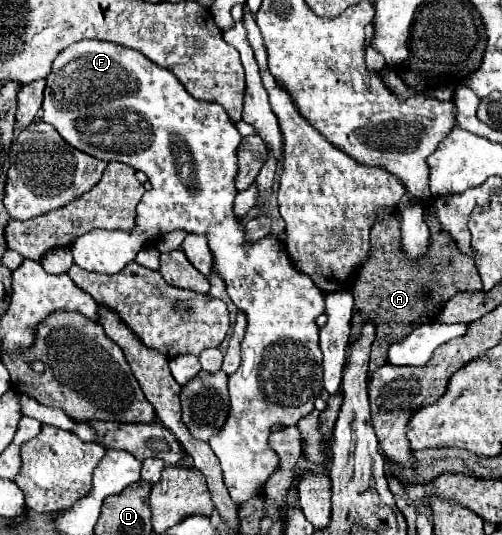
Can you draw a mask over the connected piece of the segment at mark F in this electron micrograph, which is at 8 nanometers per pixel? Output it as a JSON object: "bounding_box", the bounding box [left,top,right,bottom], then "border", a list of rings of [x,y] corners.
{"bounding_box":[43,40,323,502],"border":[[[81,40],[59,52],[47,76],[43,122],[55,126],[63,140],[77,150],[105,162],[125,162],[135,170],[145,172],[153,184],[151,192],[145,192],[137,204],[137,224],[133,230],[91,230],[73,242],[71,254],[77,266],[89,272],[115,274],[125,268],[125,264],[133,262],[143,246],[155,242],[157,236],[163,236],[165,232],[183,230],[187,234],[207,236],[213,254],[213,268],[225,282],[233,304],[247,316],[247,330],[241,342],[241,366],[233,376],[229,376],[229,416],[223,430],[209,440],[209,446],[221,462],[225,486],[233,502],[247,502],[261,492],[265,480],[269,480],[275,468],[279,468],[278,455],[267,448],[271,428],[275,424],[297,424],[313,410],[313,394],[321,394],[323,390],[319,328],[315,324],[315,318],[323,314],[323,292],[311,284],[309,276],[295,270],[277,236],[269,234],[255,242],[245,238],[245,226],[233,212],[233,200],[237,194],[237,146],[241,142],[239,130],[229,120],[223,106],[195,100],[187,94],[171,70],[153,64],[137,50],[103,40]]]}

